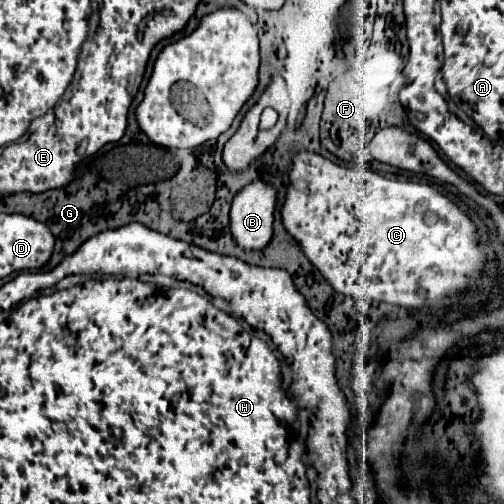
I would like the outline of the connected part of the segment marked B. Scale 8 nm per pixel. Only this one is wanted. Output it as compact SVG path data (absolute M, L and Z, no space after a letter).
M253 181L235 195L229 229L237 247L259 251L269 245L273 235L275 197L275 187L263 181Z

